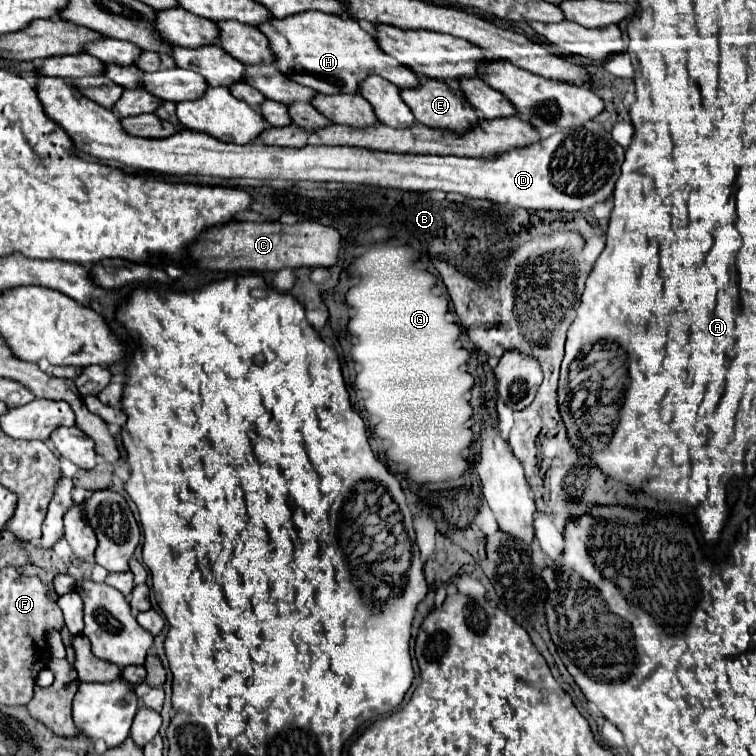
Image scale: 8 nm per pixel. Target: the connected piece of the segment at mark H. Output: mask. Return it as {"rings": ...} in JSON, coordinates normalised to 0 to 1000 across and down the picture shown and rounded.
{"rings":[[[405,15],[378,25],[360,25],[341,38],[357,54],[357,62],[368,78],[368,94],[421,123],[474,123],[474,112],[489,99],[503,99],[529,118],[548,118],[556,112],[553,99],[508,70],[495,49],[484,44],[466,22],[452,25],[426,15]]]}

